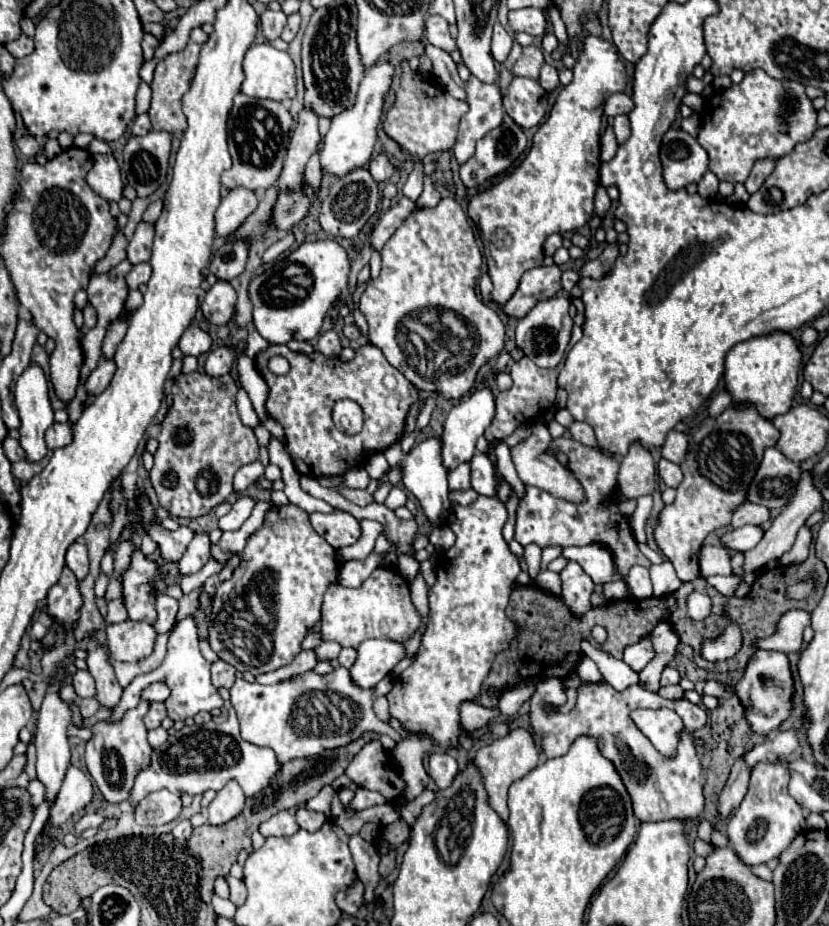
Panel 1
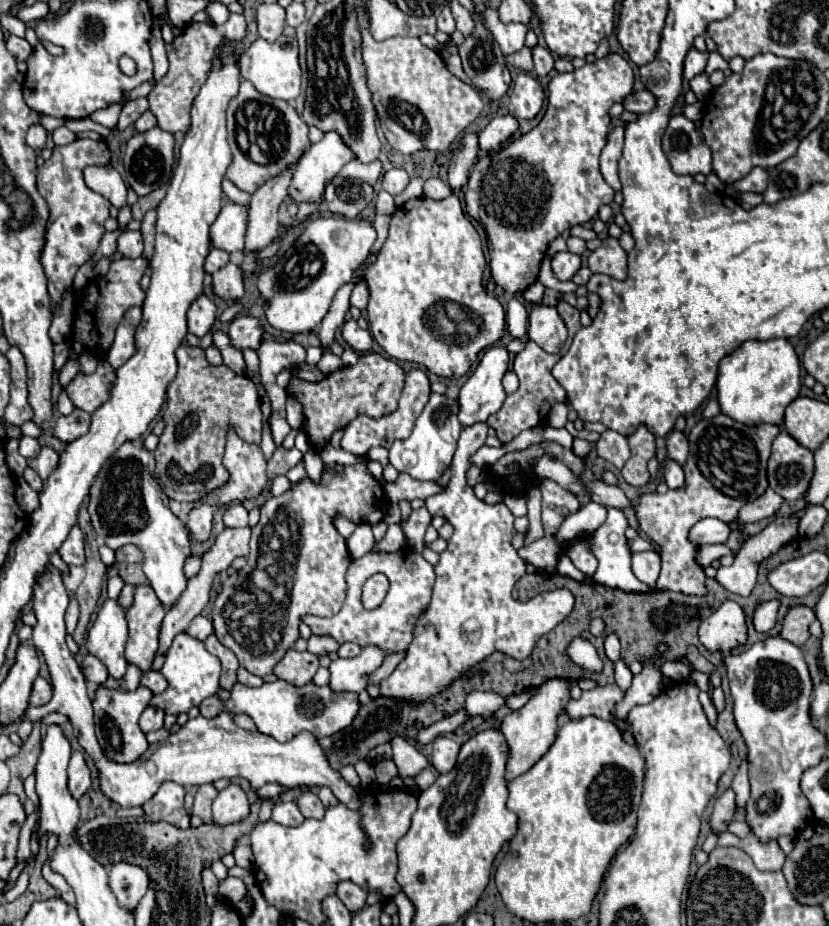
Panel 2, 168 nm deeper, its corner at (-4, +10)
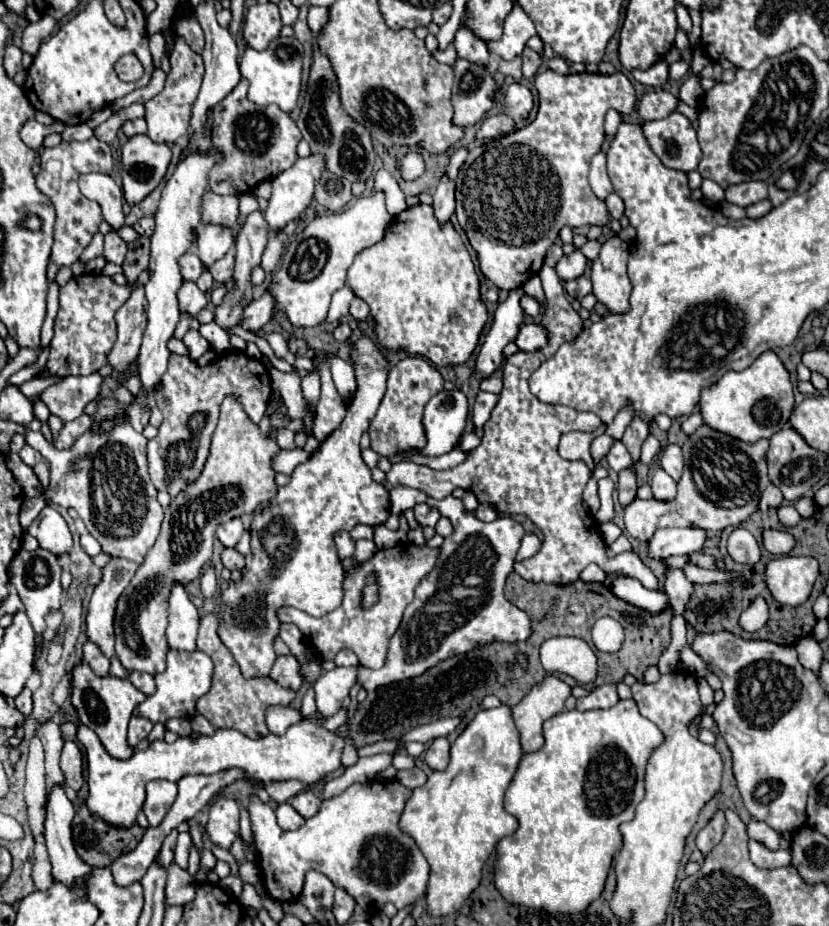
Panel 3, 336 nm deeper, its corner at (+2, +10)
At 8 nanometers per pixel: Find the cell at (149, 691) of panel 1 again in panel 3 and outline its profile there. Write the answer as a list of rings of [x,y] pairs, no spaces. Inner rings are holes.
[[[131,672],[131,676],[129,676],[129,680],[131,680],[131,684],[135,686],[135,688],[139,688],[143,694],[153,694],[157,688],[155,688],[155,678],[151,676],[151,674],[147,674],[147,672]]]

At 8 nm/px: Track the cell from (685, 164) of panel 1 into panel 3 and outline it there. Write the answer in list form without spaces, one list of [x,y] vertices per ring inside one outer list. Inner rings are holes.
[[[673,112],[667,118],[645,122],[643,132],[649,146],[667,168],[681,172],[697,170],[701,146],[697,142],[697,132],[683,114]]]

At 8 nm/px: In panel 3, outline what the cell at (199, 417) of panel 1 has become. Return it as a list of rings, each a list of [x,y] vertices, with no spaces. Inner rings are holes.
[[[231,350],[231,354],[219,354],[217,360],[205,368],[201,368],[189,356],[171,354],[169,368],[161,380],[161,388],[155,392],[157,408],[163,412],[163,424],[159,426],[159,434],[149,440],[147,446],[149,476],[155,488],[177,496],[189,482],[201,476],[205,460],[209,458],[211,436],[219,418],[219,406],[225,396],[235,396],[245,414],[255,424],[259,424],[271,398],[269,384],[271,378],[267,368],[243,352]]]

